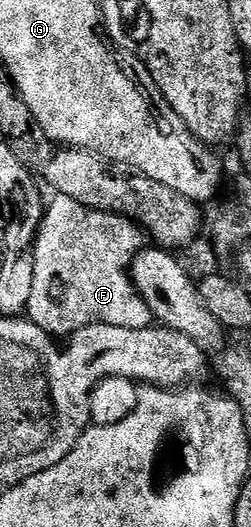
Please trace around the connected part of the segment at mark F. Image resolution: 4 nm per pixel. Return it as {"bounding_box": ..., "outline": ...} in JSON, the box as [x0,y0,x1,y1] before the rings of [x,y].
{"bounding_box":[27,195,153,337],"outline":[[[56,195],[53,200],[53,203],[51,200],[47,204],[40,231],[36,234],[36,245],[32,253],[34,289],[30,289],[27,318],[53,337],[67,337],[78,329],[95,323],[118,325],[118,329],[146,329],[153,326],[150,309],[146,301],[142,301],[142,297],[136,294],[136,287],[130,278],[132,258],[146,243],[141,228],[125,215],[95,211],[65,195]]]}

